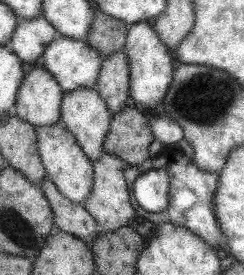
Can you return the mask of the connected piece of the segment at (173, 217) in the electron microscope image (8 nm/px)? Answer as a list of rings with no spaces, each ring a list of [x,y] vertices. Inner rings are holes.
[[[165,146],[156,157],[151,157],[138,165],[127,165],[125,174],[127,185],[132,186],[139,174],[151,169],[163,169],[168,174],[169,203],[164,211],[154,214],[146,214],[137,203],[133,203],[135,213],[144,216],[157,226],[165,223],[183,225],[201,239],[206,240],[207,244],[215,245],[215,248],[220,248],[222,251],[221,246],[225,246],[225,238],[223,238],[223,232],[219,230],[219,222],[215,220],[215,208],[211,204],[211,199],[215,195],[215,187],[218,185],[218,174],[203,171],[192,159],[175,147]]]

